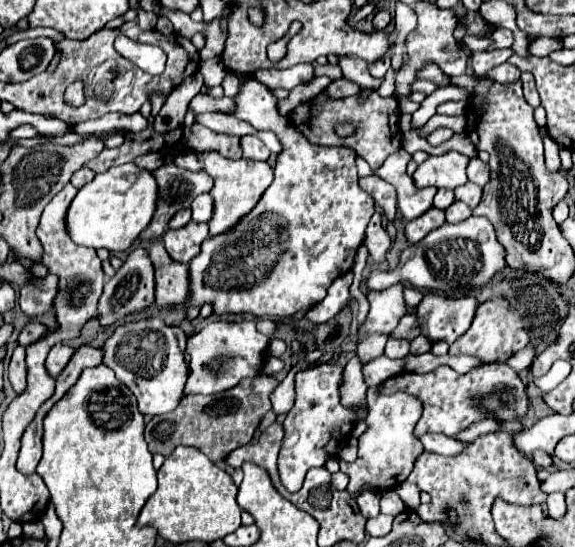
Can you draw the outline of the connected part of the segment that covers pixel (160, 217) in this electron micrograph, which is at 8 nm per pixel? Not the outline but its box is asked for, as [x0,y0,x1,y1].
[140,160,212,242]

